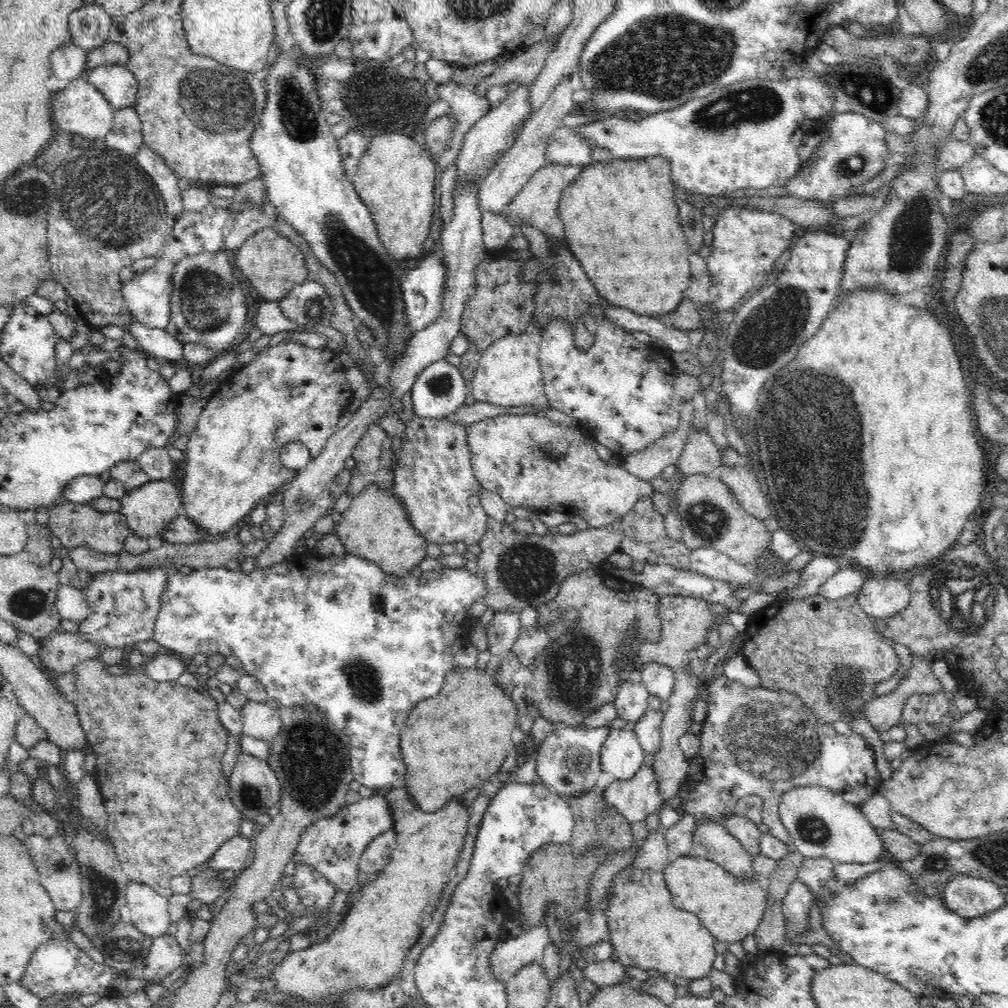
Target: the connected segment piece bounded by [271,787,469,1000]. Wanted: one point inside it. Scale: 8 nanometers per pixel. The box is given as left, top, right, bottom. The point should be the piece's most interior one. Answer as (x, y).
(368, 948)

